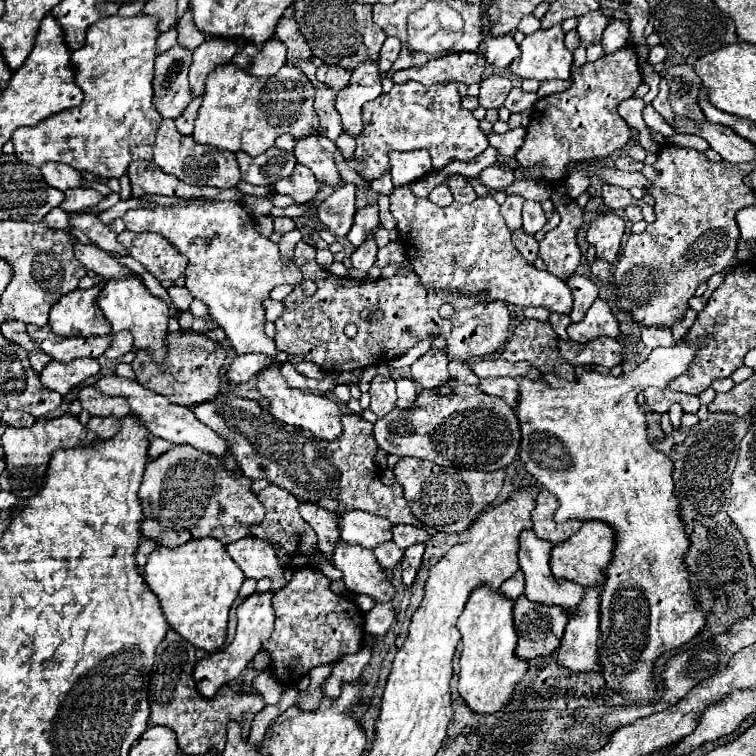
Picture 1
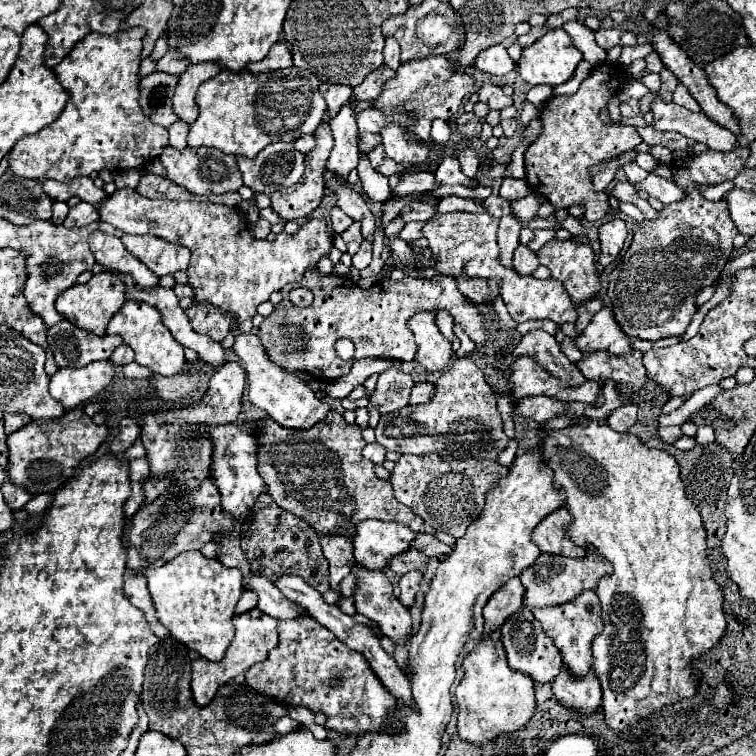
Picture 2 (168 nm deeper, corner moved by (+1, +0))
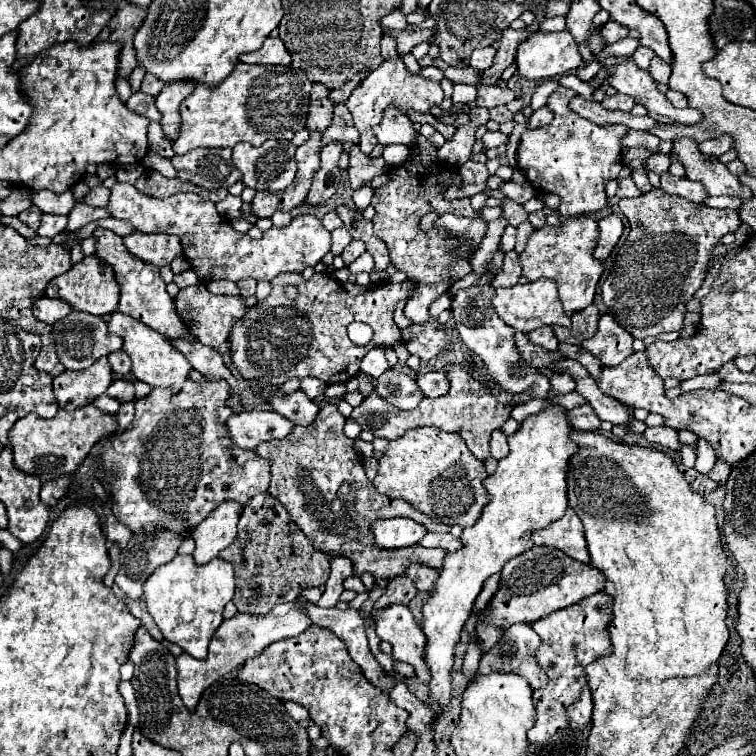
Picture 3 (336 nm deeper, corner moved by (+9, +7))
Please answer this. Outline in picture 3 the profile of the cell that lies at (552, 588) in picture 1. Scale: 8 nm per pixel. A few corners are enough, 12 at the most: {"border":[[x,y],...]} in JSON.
{"border":[[608,595],[532,629],[548,683],[534,691],[530,743],[568,727],[584,667],[612,651]]}

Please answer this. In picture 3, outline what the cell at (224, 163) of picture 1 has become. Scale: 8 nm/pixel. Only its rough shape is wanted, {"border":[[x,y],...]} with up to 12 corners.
{"border":[[192,149],[172,157],[182,181],[202,189],[234,185],[242,175],[232,149]]}

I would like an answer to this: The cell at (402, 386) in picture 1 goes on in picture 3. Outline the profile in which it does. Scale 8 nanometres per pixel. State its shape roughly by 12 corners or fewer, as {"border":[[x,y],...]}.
{"border":[[440,371],[416,377],[424,397],[448,391],[448,379]]}

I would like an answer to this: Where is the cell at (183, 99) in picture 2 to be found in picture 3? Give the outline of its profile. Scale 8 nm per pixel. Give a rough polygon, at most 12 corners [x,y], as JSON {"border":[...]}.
{"border":[[172,81],[156,97],[168,139],[180,133],[180,103],[194,81]]}

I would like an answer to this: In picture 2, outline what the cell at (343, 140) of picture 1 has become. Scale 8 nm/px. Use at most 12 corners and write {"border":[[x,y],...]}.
{"border":[[366,156],[358,162],[364,194],[374,202],[390,198],[388,178]]}

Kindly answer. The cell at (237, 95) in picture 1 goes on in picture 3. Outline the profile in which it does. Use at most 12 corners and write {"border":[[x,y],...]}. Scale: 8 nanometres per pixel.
{"border":[[238,63],[180,105],[174,153],[306,127],[302,69]]}

